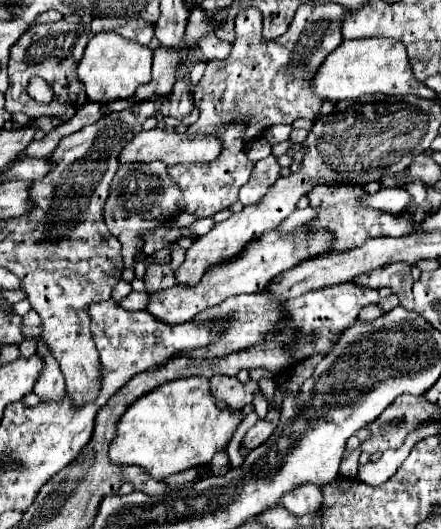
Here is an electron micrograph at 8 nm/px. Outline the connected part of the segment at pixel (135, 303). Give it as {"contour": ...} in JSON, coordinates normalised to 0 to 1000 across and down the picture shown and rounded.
{"contour":[[[302,550],[302,554],[293,554],[283,565],[274,565],[270,577],[283,580],[283,584],[293,584],[293,588],[329,584],[329,580],[333,580],[333,565],[338,565],[338,554],[333,554],[333,550],[324,550],[324,554]]]}

